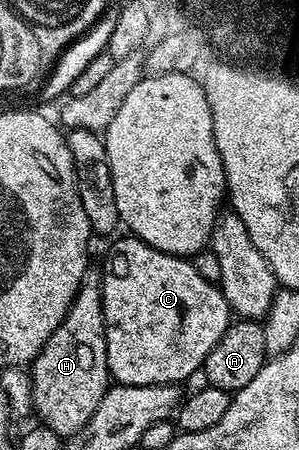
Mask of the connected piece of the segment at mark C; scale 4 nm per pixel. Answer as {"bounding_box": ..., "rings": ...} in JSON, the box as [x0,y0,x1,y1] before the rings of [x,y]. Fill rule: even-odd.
{"bounding_box":[100,236,230,386],"rings":[[[135,236],[123,237],[117,237],[115,239],[117,242],[109,248],[108,255],[104,258],[104,266],[102,265],[102,281],[100,283],[102,300],[104,301],[106,360],[108,361],[108,372],[111,381],[122,386],[153,386],[154,384],[171,386],[173,384],[184,384],[184,381],[195,370],[197,373],[203,367],[210,348],[214,348],[214,344],[218,344],[218,340],[222,340],[226,328],[230,325],[230,311],[224,299],[224,293],[222,293],[217,283],[210,280],[202,280],[202,276],[198,276],[198,272],[194,269],[188,258],[179,258],[173,254],[158,252],[153,246],[146,244],[143,240]]]}

